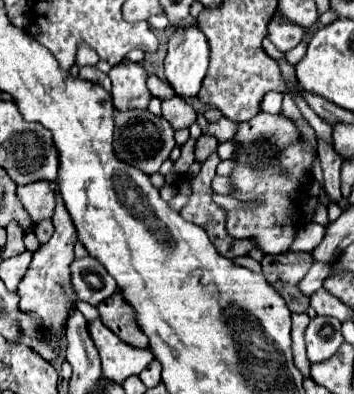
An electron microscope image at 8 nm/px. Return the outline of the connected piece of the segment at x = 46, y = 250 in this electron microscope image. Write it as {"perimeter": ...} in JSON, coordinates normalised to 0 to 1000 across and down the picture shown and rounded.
{"perimeter":[[[161,492],[161,523],[155,523],[150,563],[155,563],[150,599],[127,619],[116,619],[110,635],[93,645],[93,660],[88,660],[88,670],[82,670],[82,680],[76,680],[65,711],[54,716],[54,731],[48,731],[48,746],[59,756],[54,787],[105,797],[116,807],[116,822],[121,822],[121,858],[116,863],[59,853],[48,873],[88,883],[93,893],[105,893],[138,924],[155,924],[172,904],[178,838],[184,838],[195,792],[206,792],[212,777],[218,777],[218,751],[206,741],[201,706],[195,706],[195,675],[212,660],[206,629],[212,629],[212,614],[218,614],[218,589],[206,584],[206,563],[195,563],[195,543],[184,533],[184,518],[172,513],[172,492]]]}

